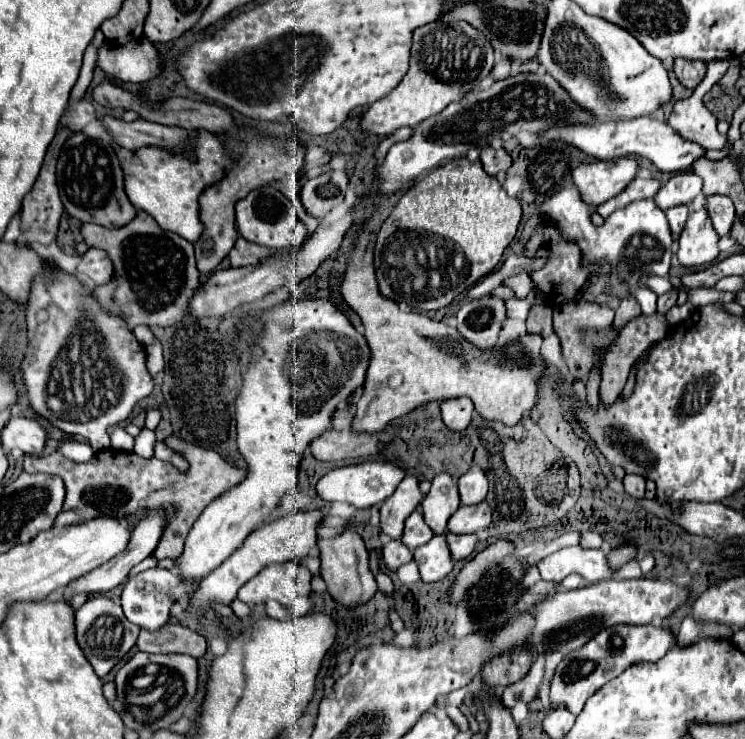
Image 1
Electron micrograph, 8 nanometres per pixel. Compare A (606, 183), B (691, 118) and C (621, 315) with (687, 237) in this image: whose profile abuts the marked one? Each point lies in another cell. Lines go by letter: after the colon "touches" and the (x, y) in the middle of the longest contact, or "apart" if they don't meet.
A: apart
B: apart
C: apart

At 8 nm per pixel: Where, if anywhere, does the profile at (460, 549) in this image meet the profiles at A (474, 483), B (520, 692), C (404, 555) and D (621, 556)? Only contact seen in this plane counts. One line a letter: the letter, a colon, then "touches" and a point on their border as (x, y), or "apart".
A: apart
B: apart
C: apart
D: apart

